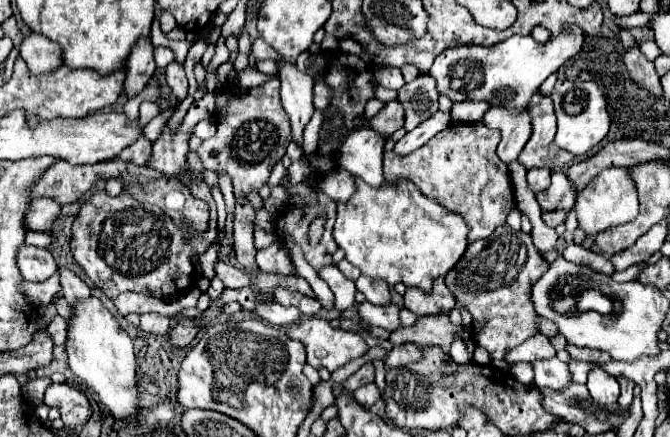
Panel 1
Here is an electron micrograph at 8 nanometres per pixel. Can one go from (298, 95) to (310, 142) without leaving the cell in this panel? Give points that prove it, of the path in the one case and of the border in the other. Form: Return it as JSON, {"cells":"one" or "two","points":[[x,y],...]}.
{"cells":"two","points":[[302,147],[303,132],[305,126],[309,123],[315,109]]}

